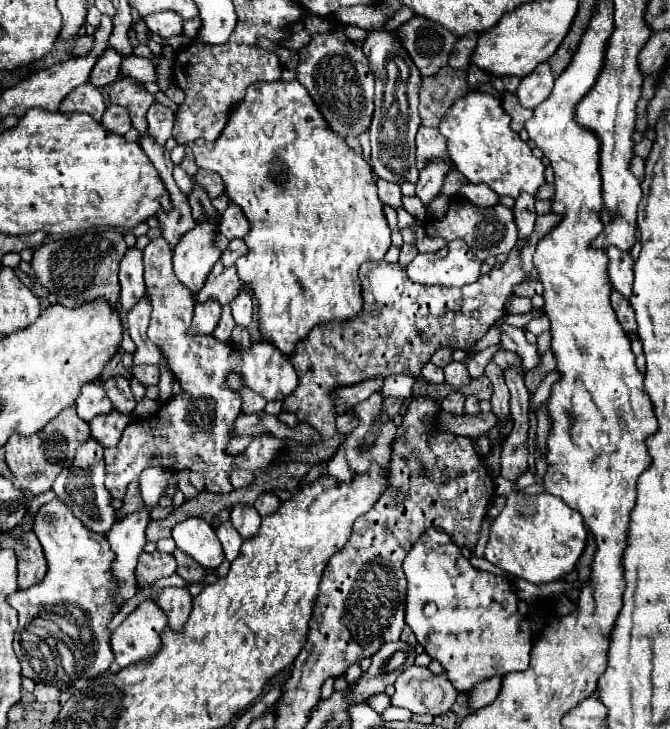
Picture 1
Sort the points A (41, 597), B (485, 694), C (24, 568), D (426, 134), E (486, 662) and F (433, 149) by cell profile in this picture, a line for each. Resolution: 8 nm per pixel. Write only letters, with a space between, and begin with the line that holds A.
A
B
C
D F
E

